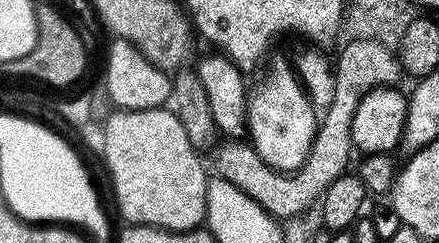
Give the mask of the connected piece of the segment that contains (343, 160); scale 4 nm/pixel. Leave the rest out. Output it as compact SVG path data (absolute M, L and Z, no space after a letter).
M355 37L350 41L339 53L338 64L337 61L333 64L335 92L332 105L321 112L311 151L298 171L290 174L274 171L246 141L222 141L213 148L217 178L227 179L236 185L236 189L252 197L252 201L259 203L279 221L296 217L314 201L322 199L329 185L348 171L352 156L352 113L356 113L356 105L360 105L364 93L377 87L398 87L401 84L404 68L397 54L393 50L389 51L391 48L385 42Z

